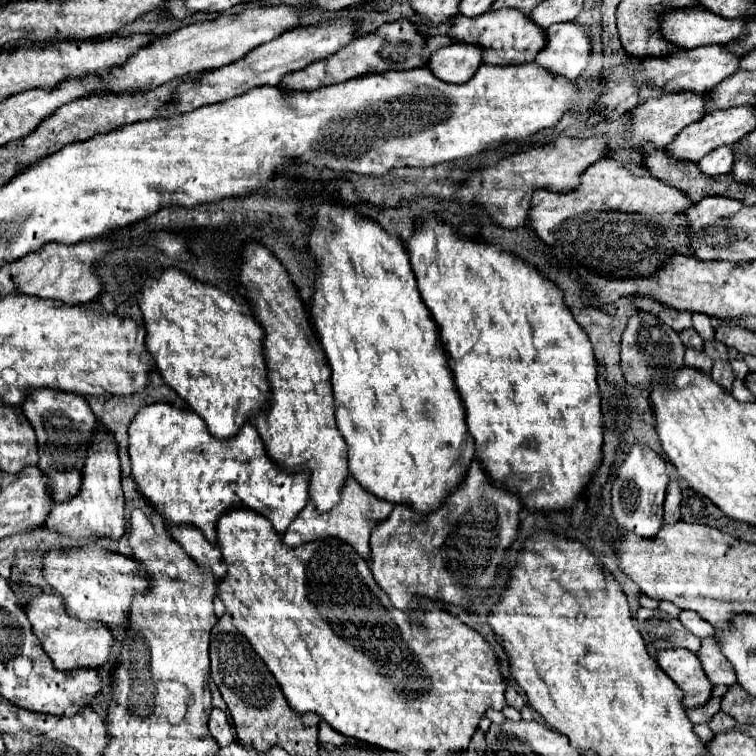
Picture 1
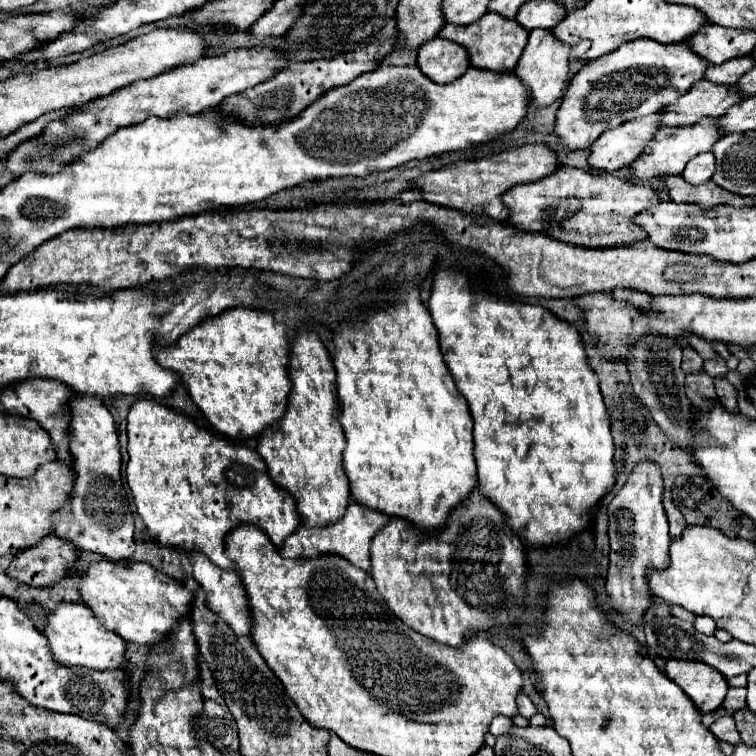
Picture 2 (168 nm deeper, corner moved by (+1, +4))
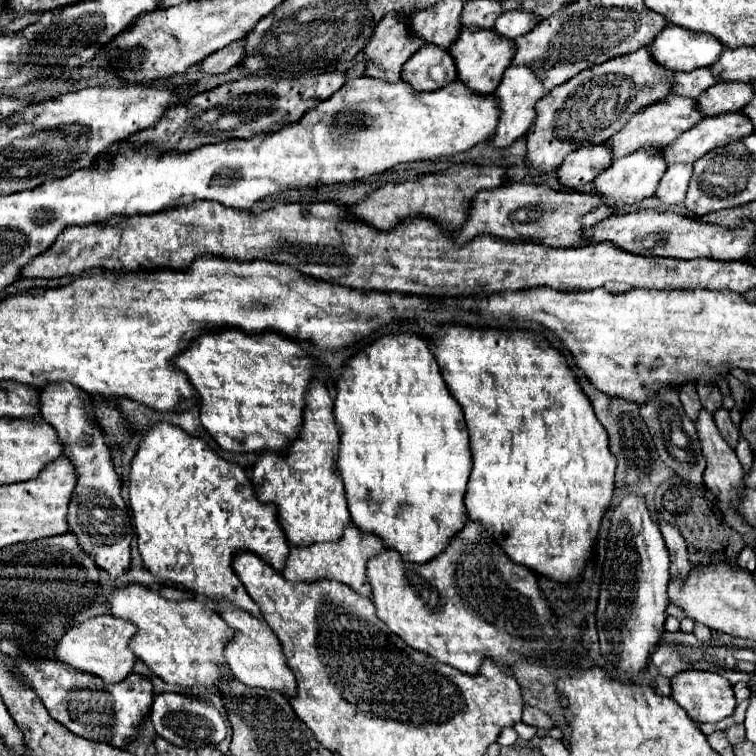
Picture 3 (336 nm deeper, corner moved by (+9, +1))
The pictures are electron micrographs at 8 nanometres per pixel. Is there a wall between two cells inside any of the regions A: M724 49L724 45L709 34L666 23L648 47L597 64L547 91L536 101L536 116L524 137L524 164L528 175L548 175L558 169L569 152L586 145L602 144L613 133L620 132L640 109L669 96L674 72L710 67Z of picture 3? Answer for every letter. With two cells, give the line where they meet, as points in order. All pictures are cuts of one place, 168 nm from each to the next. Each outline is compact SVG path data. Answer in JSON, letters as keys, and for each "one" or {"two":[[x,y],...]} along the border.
{"A":{"two":[[647,47],[649,55],[659,65],[673,72]]}}

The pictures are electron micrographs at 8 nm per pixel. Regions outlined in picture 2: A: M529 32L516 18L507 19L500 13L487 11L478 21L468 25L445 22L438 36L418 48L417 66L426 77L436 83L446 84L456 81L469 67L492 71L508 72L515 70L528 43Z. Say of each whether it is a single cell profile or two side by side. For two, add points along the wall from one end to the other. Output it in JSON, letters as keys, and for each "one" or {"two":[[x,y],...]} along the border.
{"A":{"two":[[437,37],[447,38],[463,46],[471,65]]}}

